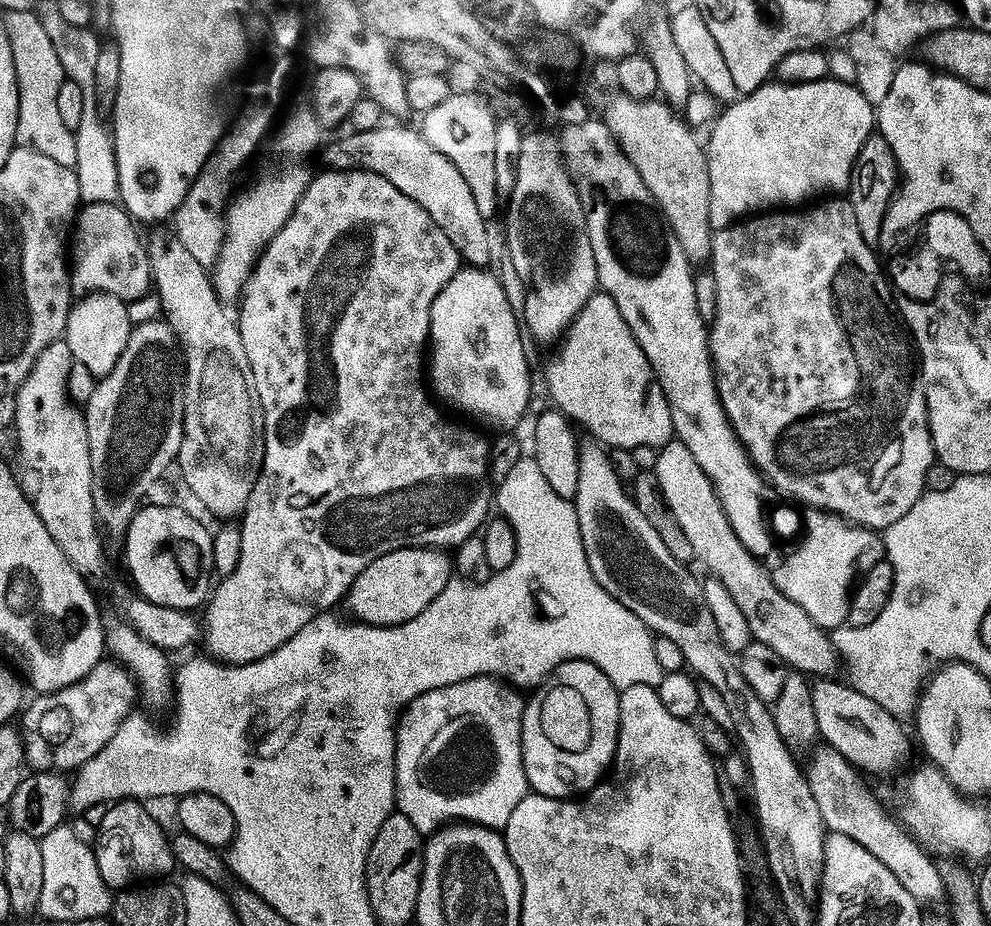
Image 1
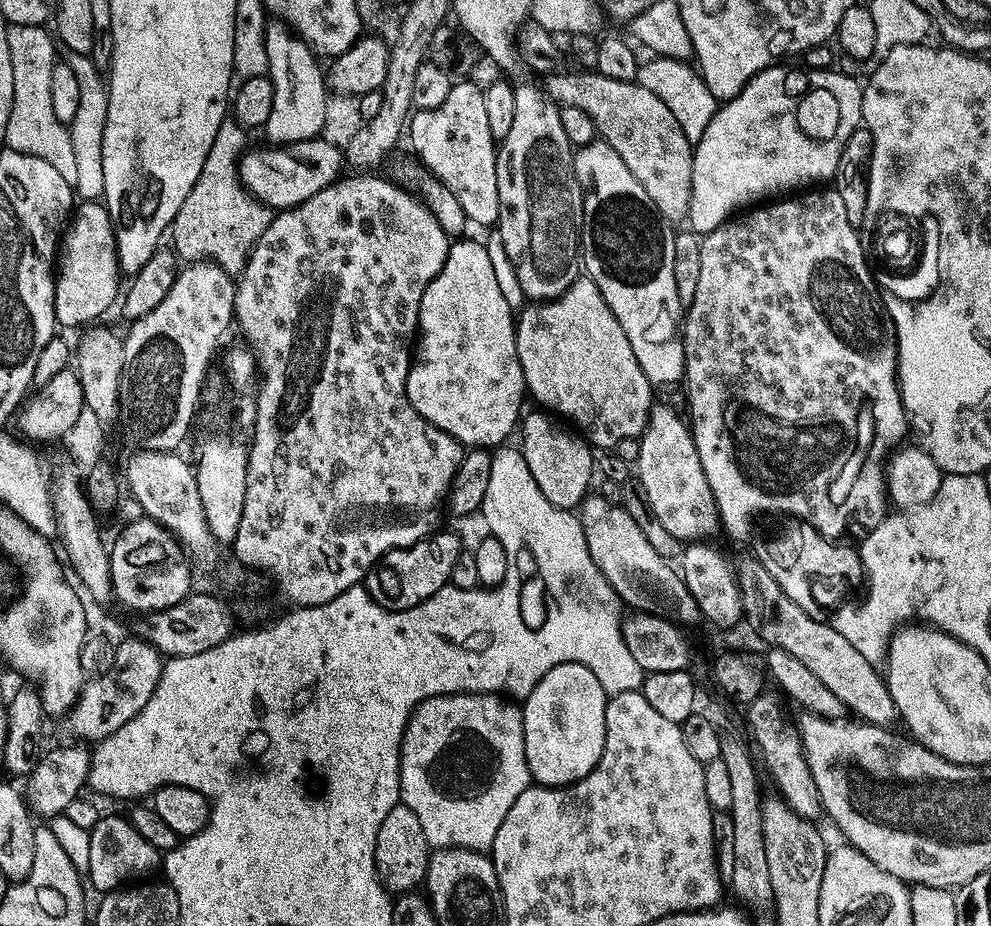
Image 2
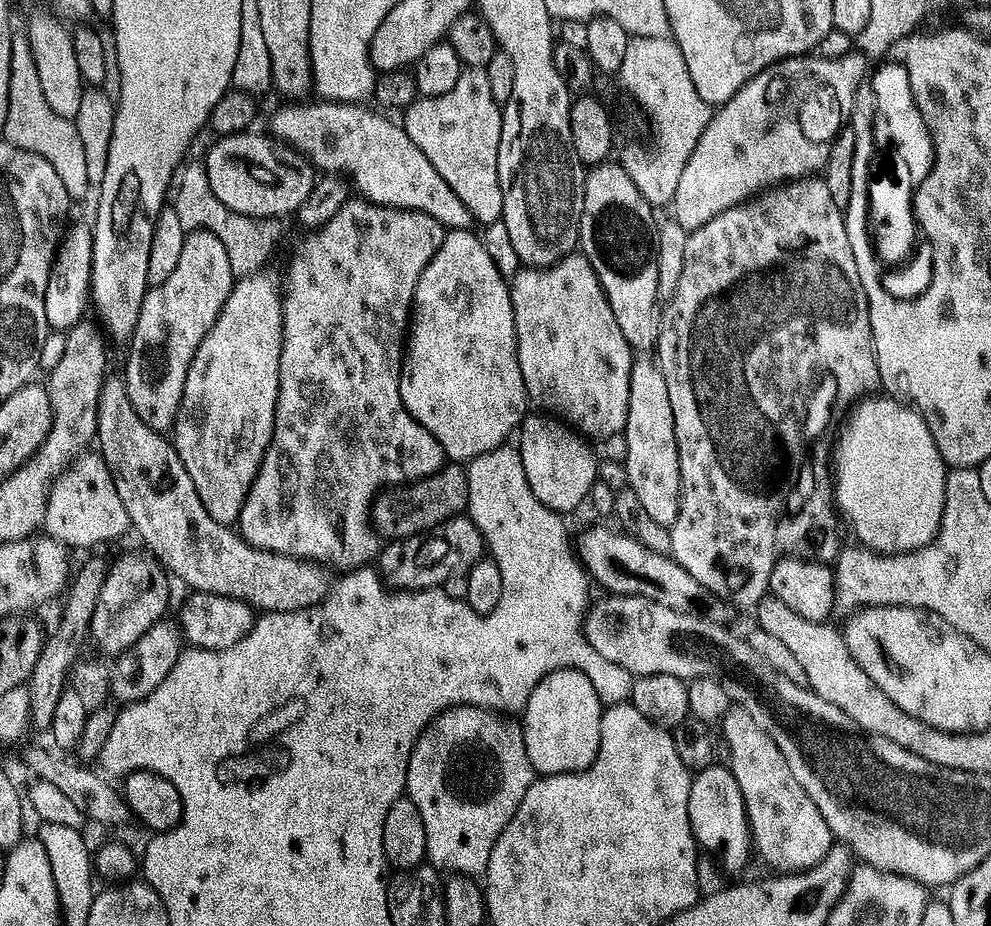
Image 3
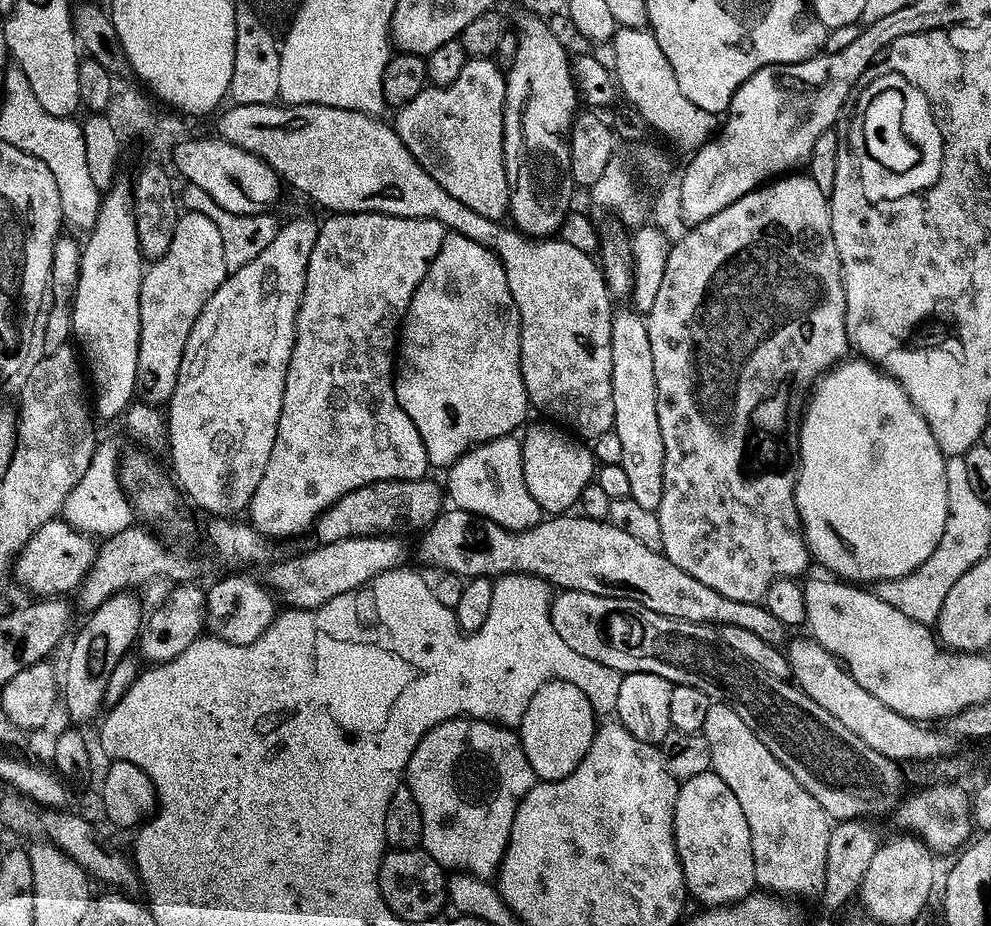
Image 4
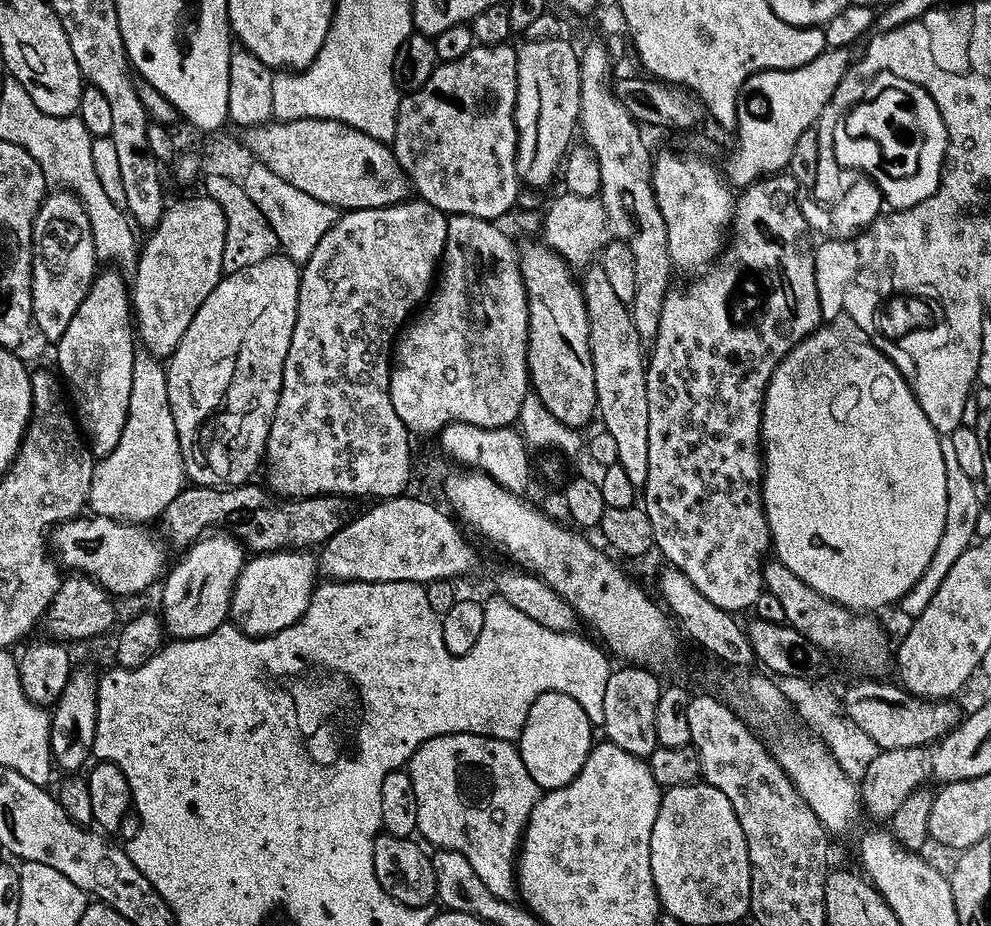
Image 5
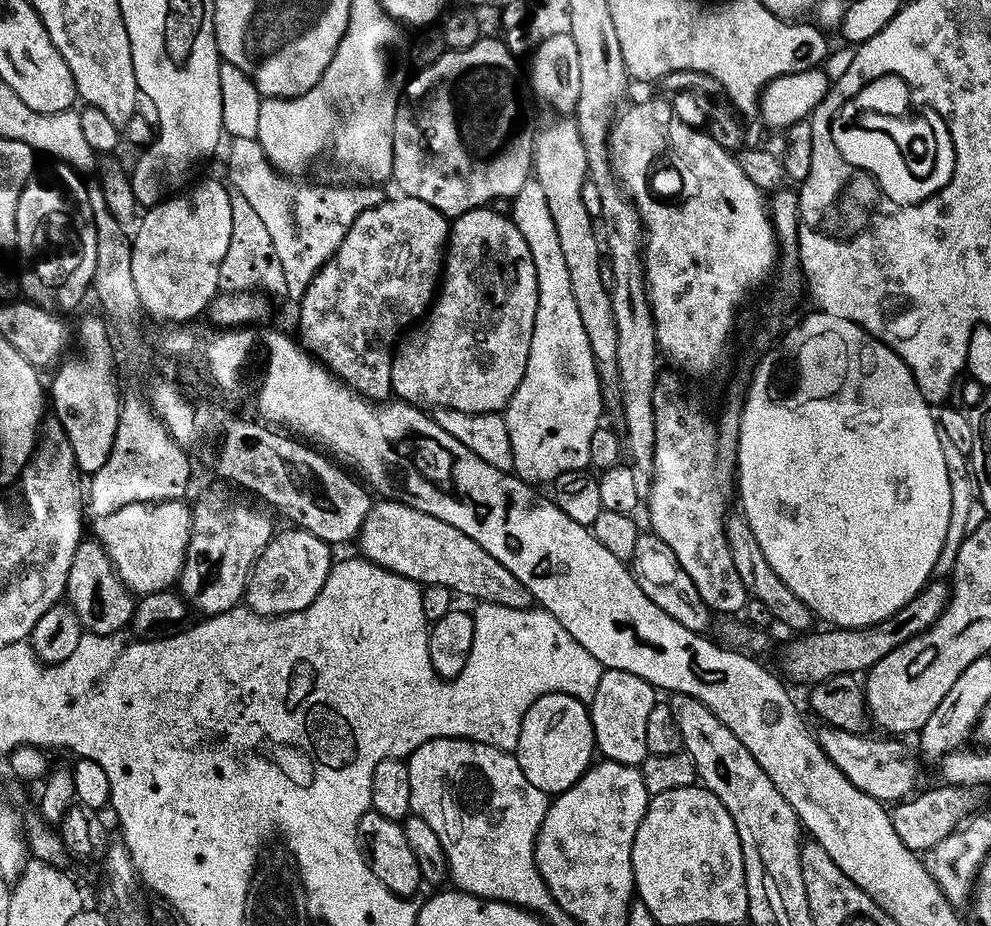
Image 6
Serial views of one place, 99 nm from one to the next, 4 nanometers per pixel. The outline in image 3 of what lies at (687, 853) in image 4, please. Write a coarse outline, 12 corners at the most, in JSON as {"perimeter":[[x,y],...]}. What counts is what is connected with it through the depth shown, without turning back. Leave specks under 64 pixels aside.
{"perimeter":[[731,767],[699,769],[690,788],[697,845],[728,872],[748,862],[750,825]]}

